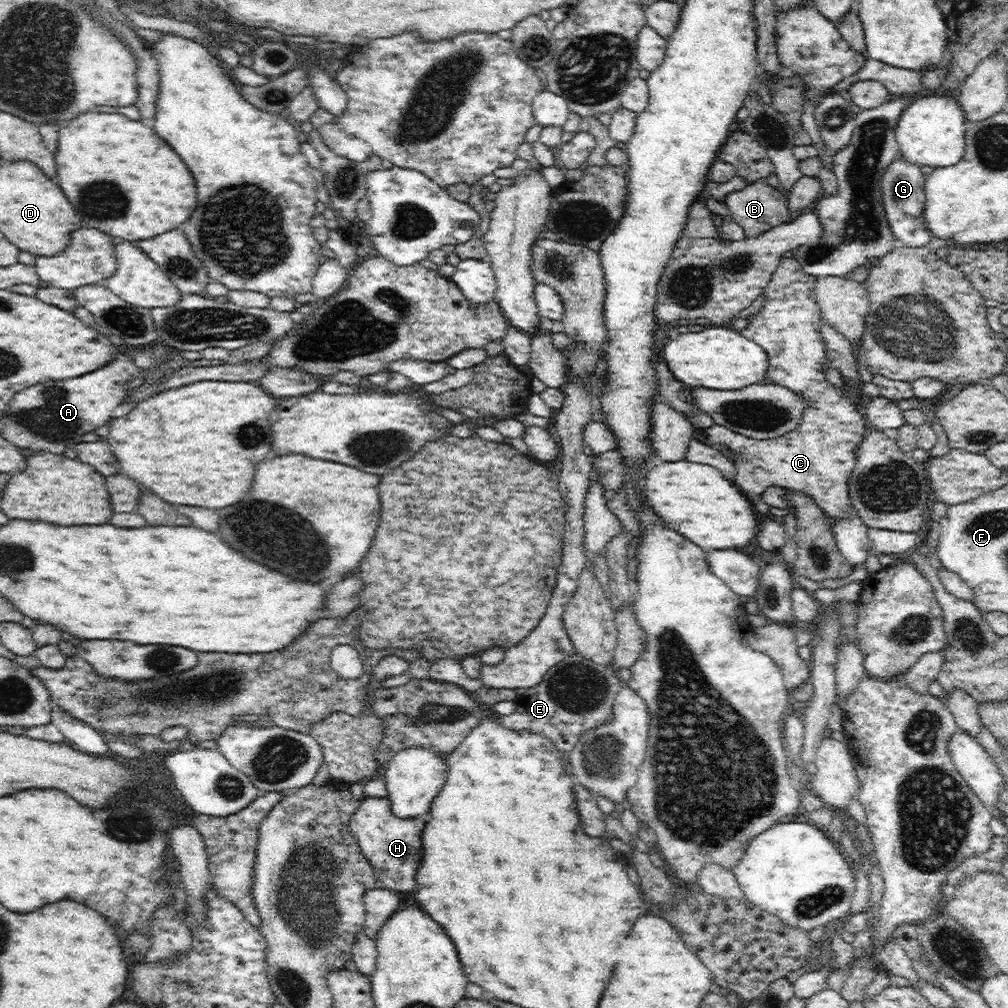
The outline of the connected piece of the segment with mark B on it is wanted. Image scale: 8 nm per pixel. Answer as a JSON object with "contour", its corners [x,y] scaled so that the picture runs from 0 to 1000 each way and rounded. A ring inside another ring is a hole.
{"contour":[[[755,179],[724,190],[718,200],[725,209],[725,216],[737,226],[740,235],[746,236],[769,224],[785,219],[782,196],[783,193],[780,193],[775,188],[766,186],[759,179]]]}

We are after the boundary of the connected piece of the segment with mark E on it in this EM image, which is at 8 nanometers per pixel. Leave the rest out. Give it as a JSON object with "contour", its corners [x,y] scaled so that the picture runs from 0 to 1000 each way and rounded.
{"contour":[[[571,648],[546,662],[532,681],[521,683],[511,692],[512,703],[506,709],[496,709],[500,721],[524,723],[544,731],[558,747],[571,740],[577,726],[588,723],[608,711],[610,690],[619,680],[608,660],[597,660]]]}

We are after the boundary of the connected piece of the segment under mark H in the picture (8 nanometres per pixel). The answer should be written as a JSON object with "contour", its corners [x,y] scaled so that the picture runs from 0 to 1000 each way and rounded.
{"contour":[[[361,791],[346,813],[348,826],[353,830],[357,843],[367,854],[376,878],[383,882],[410,884],[413,881],[413,862],[420,845],[419,826],[423,815],[417,812],[393,812],[389,808],[385,791]]]}

